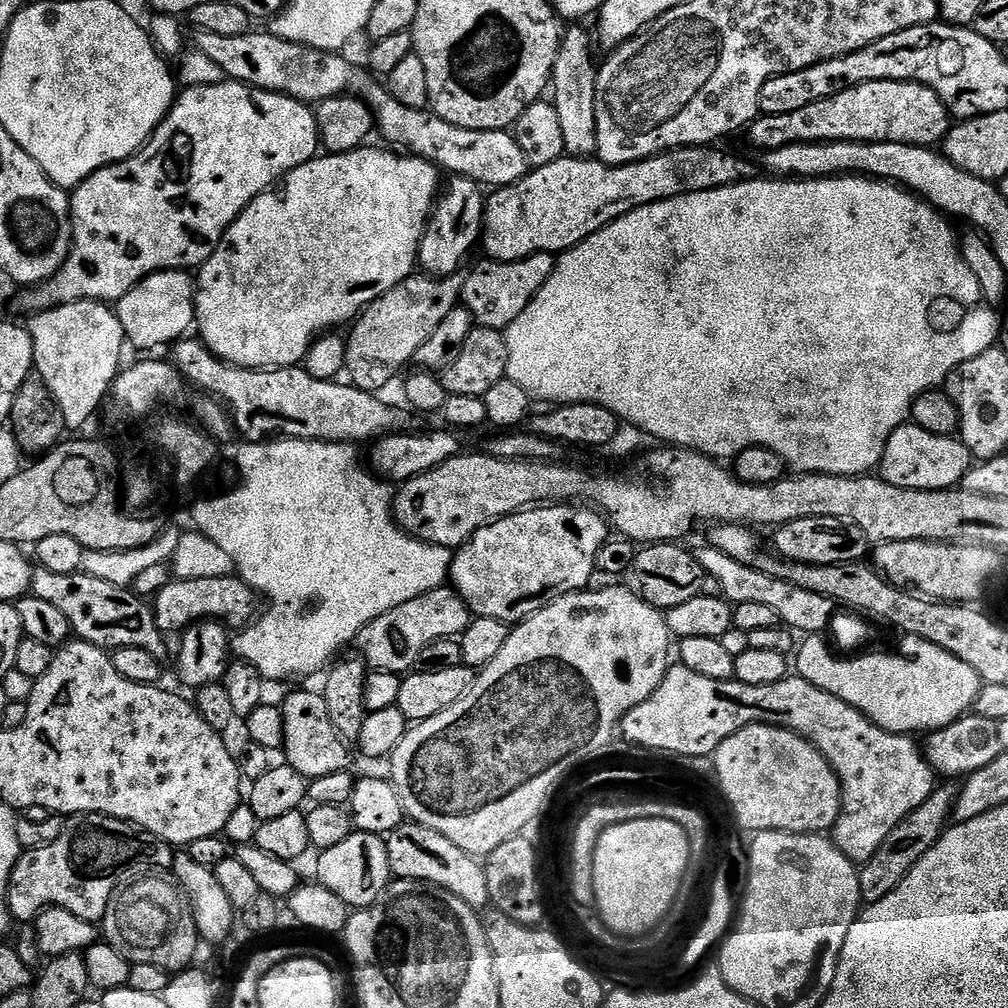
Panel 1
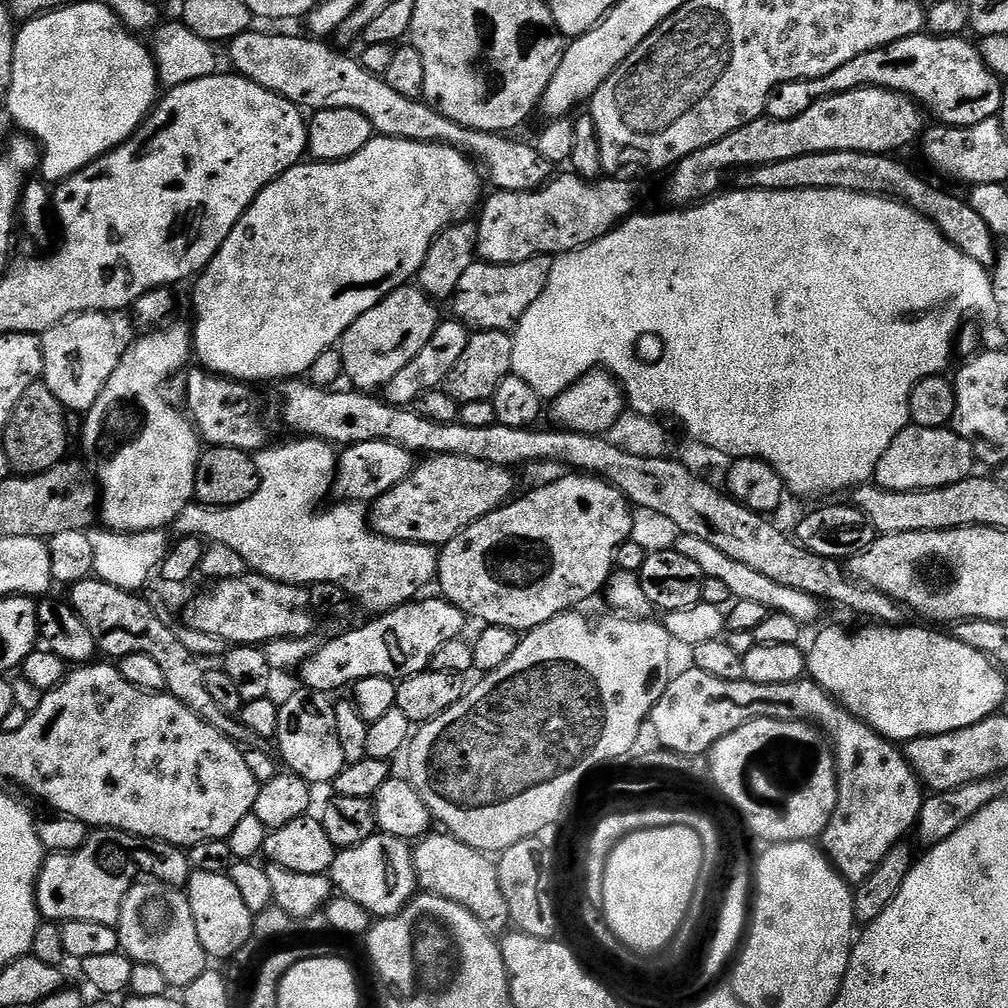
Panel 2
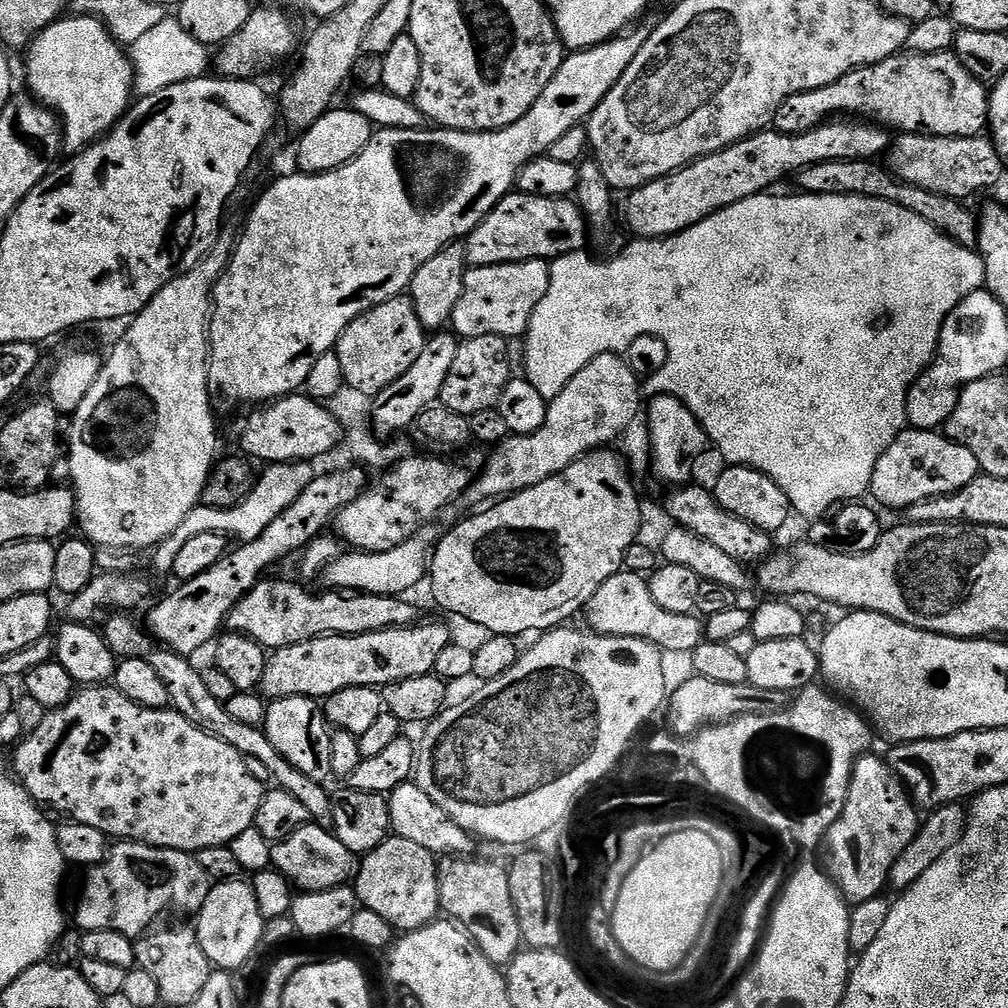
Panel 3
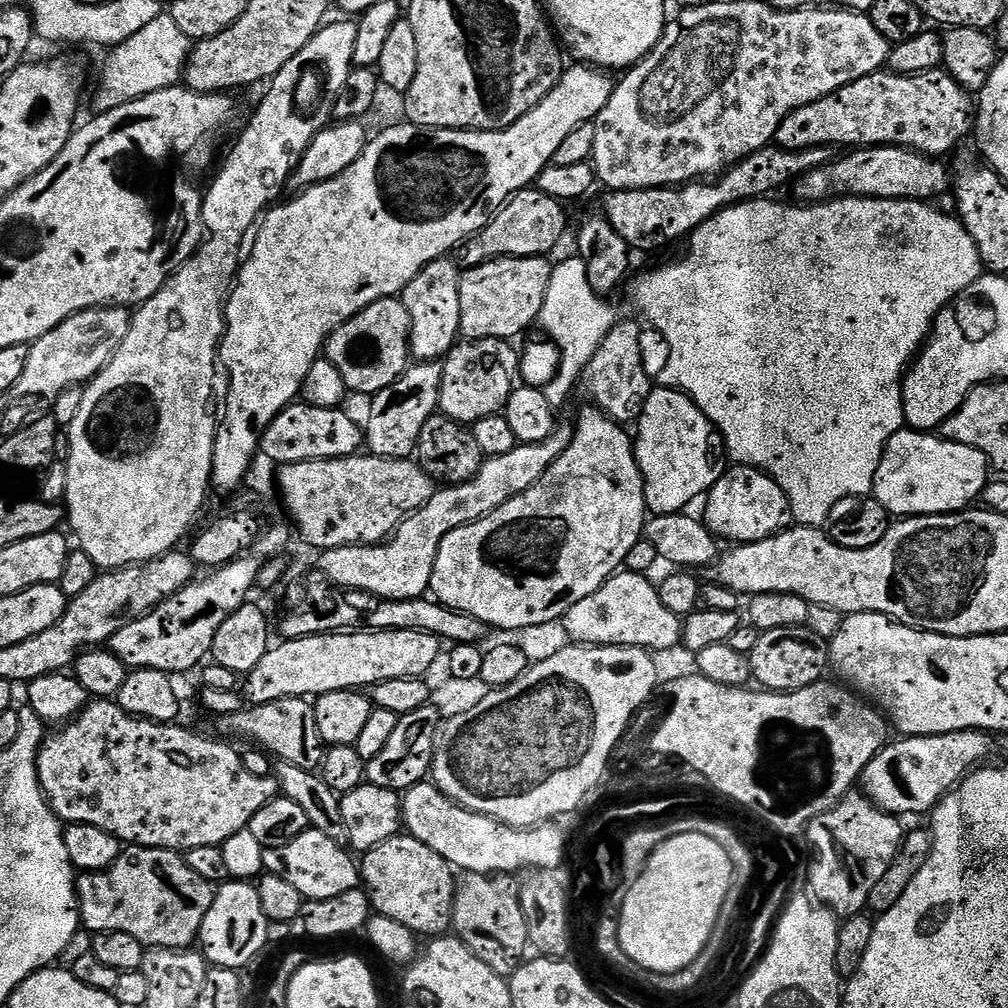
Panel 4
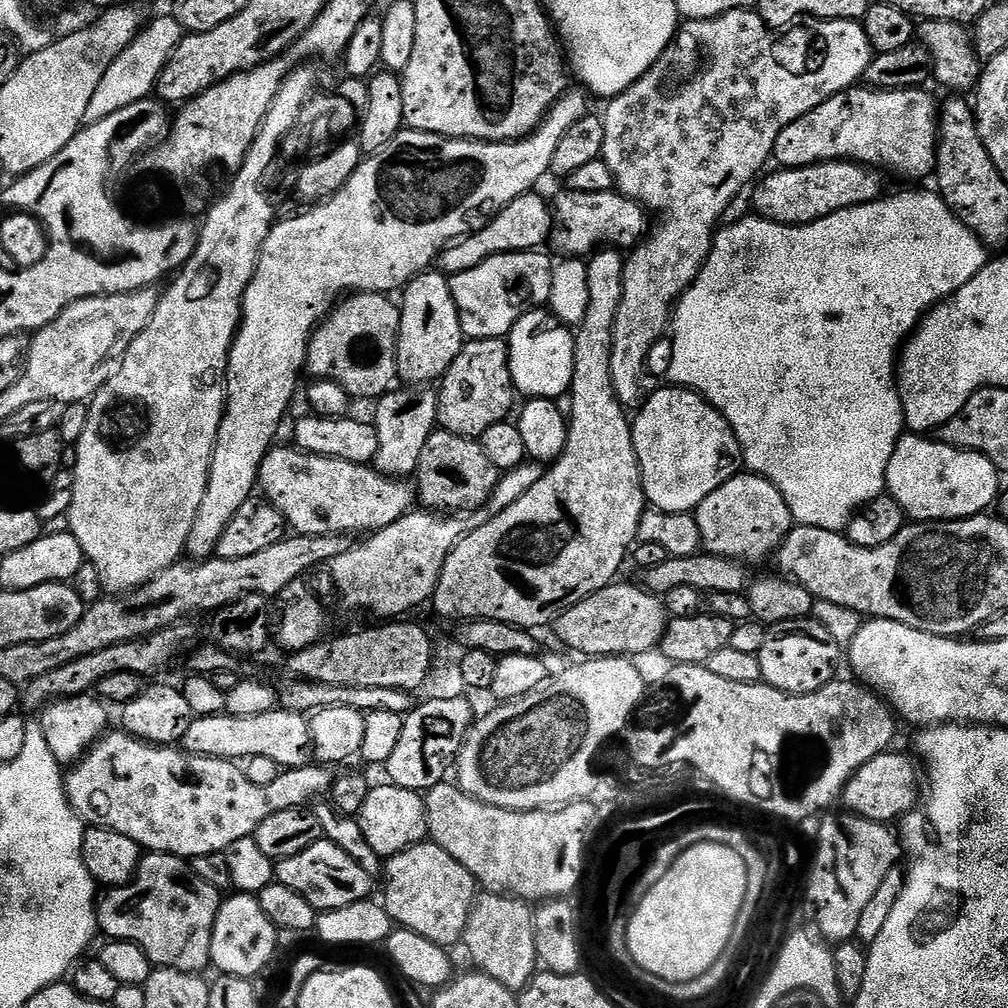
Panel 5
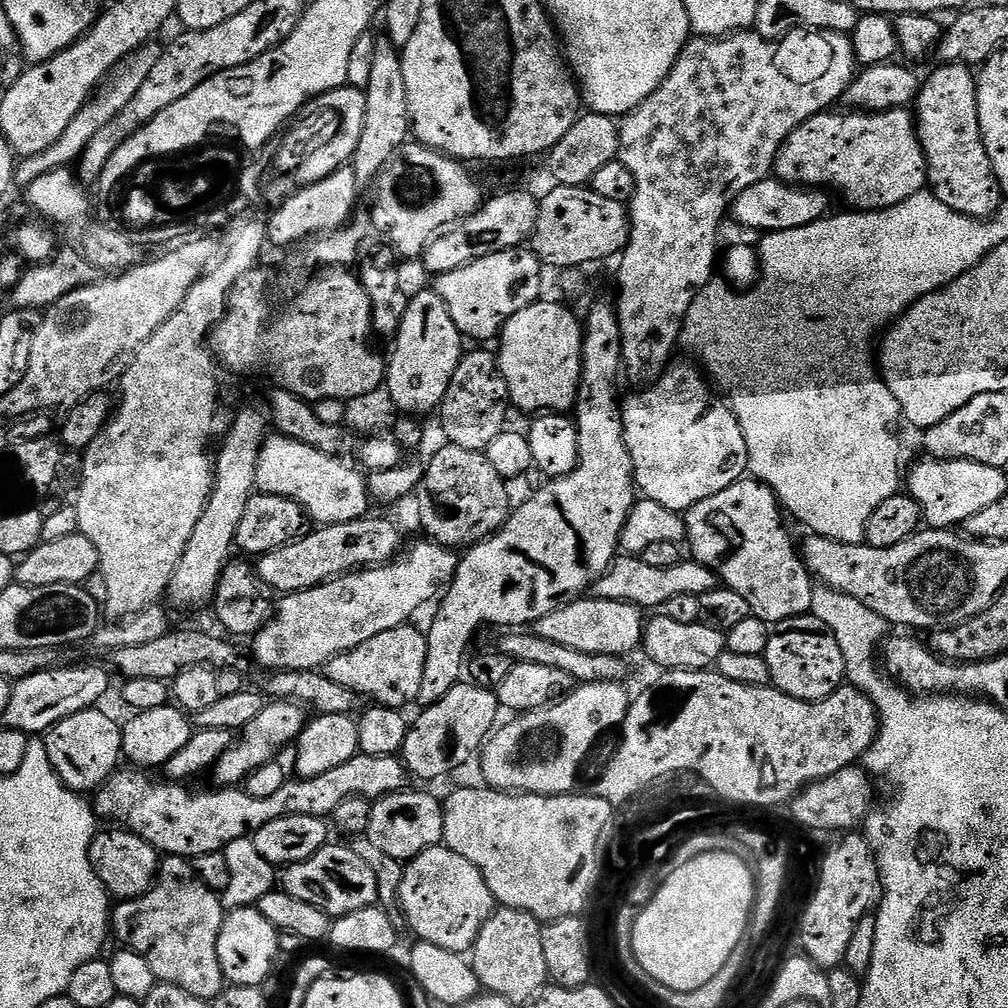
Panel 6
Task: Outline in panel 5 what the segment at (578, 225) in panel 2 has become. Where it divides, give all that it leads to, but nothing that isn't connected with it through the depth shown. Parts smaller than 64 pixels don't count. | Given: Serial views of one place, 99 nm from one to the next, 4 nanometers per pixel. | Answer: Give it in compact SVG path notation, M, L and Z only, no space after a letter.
M530 191L524 196L514 198L510 206L503 208L483 228L442 248L438 257L439 271L451 278L466 270L474 270L474 266L486 262L486 258L491 256L543 249L549 243L552 234L552 209L547 199L544 201L536 195L535 191Z

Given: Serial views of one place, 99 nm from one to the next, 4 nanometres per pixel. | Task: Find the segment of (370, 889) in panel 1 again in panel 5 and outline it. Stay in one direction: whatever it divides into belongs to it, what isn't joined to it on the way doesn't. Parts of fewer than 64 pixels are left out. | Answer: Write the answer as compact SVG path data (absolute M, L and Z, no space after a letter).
M425 842L387 857L382 868L382 903L393 925L408 928L414 934L441 946L461 943L472 905L478 899L476 879L442 846Z

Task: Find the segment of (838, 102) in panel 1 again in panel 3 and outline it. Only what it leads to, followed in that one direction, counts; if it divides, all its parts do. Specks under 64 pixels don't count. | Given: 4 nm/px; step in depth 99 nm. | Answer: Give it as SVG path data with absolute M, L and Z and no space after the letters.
M833 118L806 130L806 134L782 134L775 130L755 132L720 152L698 158L677 172L666 174L641 188L631 189L624 204L624 220L633 237L661 240L710 218L734 202L767 193L779 180L795 177L806 166L835 160L876 160L890 147L889 129L863 118Z

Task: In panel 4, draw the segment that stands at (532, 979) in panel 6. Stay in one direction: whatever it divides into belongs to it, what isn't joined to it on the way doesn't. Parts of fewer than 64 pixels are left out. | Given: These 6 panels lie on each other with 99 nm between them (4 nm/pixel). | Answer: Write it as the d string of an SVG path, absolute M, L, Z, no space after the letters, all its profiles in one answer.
M508 874L465 875L457 883L456 897L452 907L452 928L455 935L467 948L490 970L494 970L505 978L525 963L524 951L529 951L528 931L526 930L526 914L522 914L520 905L520 884Z

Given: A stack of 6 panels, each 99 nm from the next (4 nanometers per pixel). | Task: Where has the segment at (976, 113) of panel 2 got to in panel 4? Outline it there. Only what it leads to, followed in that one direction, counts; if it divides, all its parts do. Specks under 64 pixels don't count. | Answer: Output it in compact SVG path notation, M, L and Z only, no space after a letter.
M943 67L935 68L913 76L899 76L891 70L881 70L858 78L818 102L810 102L794 110L778 126L775 143L789 150L807 148L832 148L841 144L844 150L857 148L877 148L879 144L893 144L912 148L923 156L947 157L947 152L956 148L963 136L971 137L974 132L974 100L967 88L963 88Z

